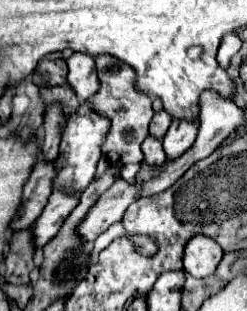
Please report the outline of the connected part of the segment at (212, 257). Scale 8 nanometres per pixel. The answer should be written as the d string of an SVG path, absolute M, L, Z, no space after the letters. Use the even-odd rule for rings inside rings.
M194 236L184 250L184 270L194 278L206 278L214 274L224 252L212 238Z

